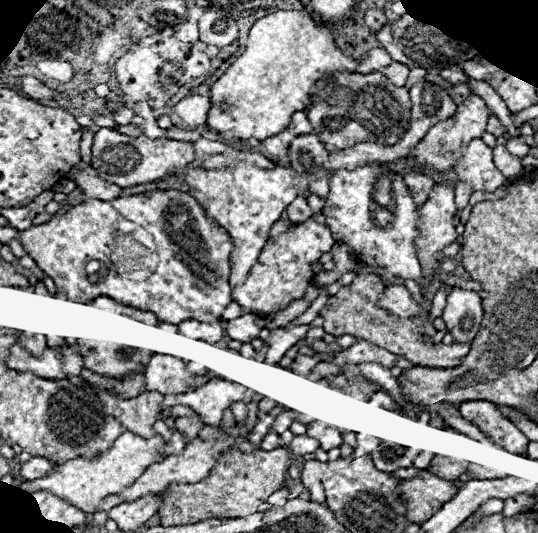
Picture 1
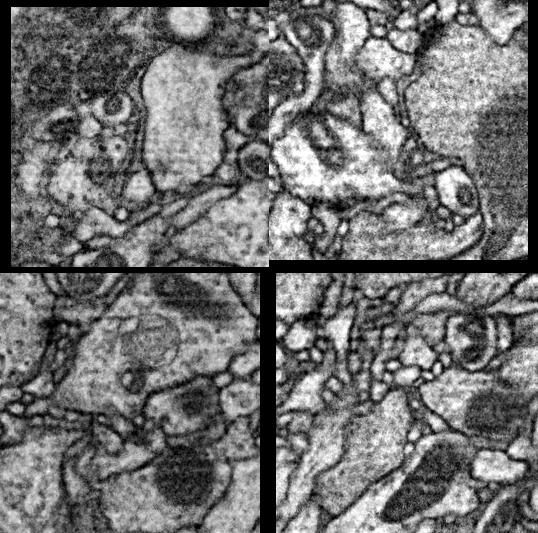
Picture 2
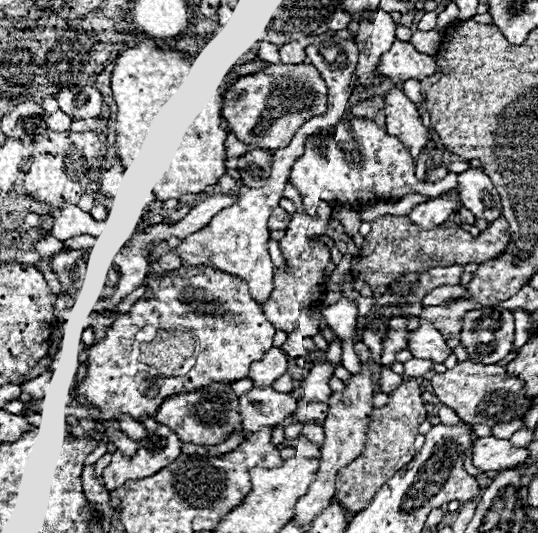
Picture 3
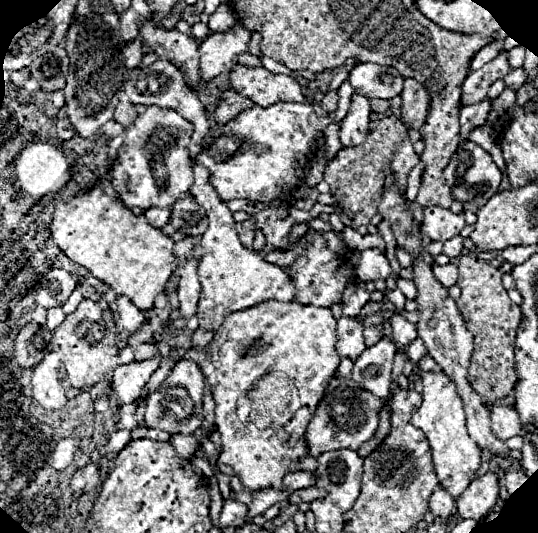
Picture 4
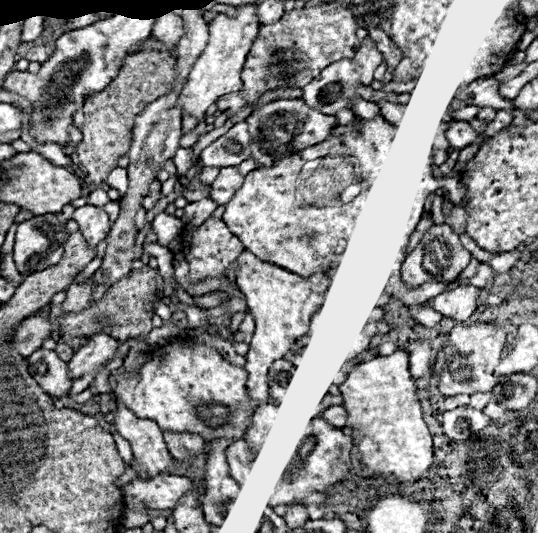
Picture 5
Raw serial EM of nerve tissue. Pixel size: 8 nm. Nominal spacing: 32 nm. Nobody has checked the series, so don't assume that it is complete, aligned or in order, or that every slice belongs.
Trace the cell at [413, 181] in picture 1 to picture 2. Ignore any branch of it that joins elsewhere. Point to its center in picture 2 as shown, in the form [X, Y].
[349, 108]

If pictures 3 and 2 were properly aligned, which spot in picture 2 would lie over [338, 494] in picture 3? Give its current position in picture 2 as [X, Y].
[314, 496]

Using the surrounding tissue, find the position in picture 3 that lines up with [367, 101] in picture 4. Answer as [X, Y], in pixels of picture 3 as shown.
[459, 203]

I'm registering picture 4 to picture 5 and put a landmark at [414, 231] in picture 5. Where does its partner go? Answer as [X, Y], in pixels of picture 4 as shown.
[213, 409]

